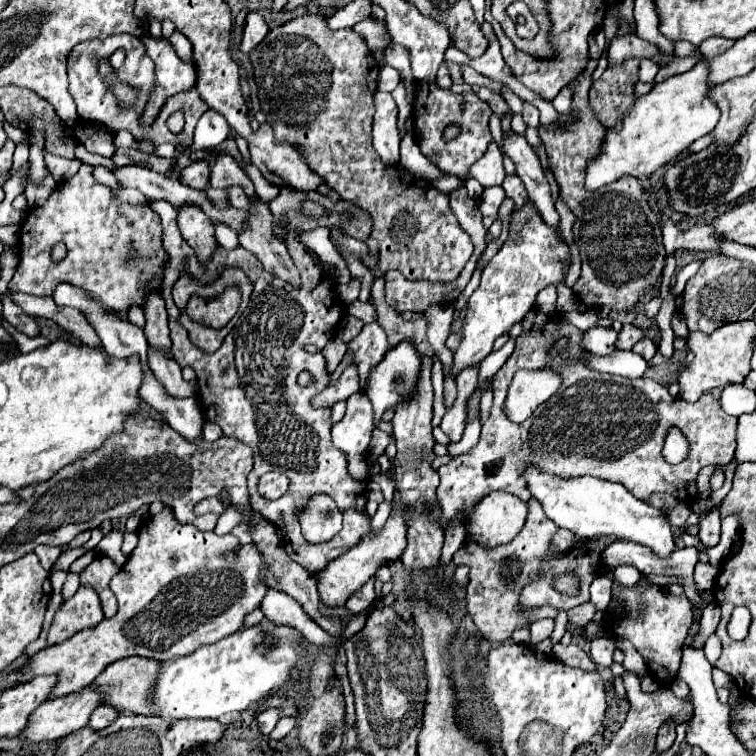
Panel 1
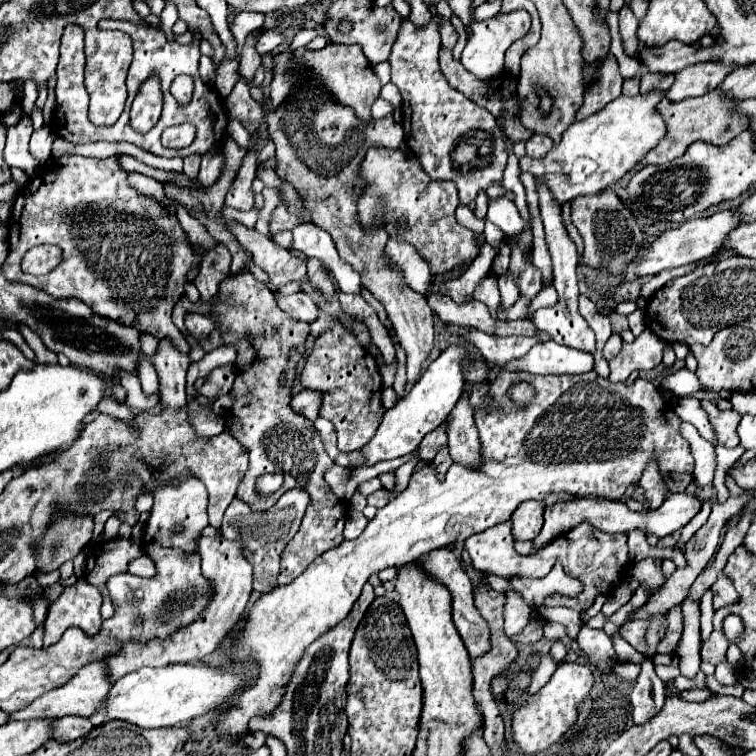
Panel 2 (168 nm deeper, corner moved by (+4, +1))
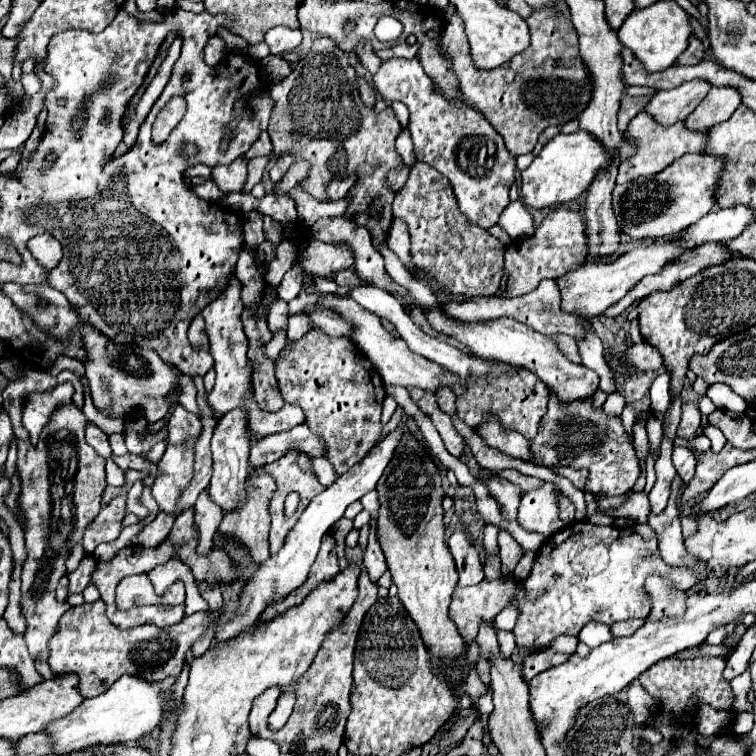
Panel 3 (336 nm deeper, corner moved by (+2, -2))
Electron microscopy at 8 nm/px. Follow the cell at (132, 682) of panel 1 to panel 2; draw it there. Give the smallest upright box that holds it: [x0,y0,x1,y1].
[11,661,111,719]

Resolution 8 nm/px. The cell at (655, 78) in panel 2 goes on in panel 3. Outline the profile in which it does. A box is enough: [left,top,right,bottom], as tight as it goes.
[617,96,651,132]

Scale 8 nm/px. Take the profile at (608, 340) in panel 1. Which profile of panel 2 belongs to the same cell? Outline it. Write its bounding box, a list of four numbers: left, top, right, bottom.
[531,181,595,353]

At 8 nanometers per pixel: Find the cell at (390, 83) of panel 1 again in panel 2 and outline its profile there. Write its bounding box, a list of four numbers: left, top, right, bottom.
[381,83,401,107]

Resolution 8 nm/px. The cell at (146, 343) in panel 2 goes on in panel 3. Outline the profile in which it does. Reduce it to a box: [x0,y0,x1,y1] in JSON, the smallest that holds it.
[178,371,201,417]

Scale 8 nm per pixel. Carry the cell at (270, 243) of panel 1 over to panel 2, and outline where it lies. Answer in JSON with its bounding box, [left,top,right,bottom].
[273,291,317,323]

